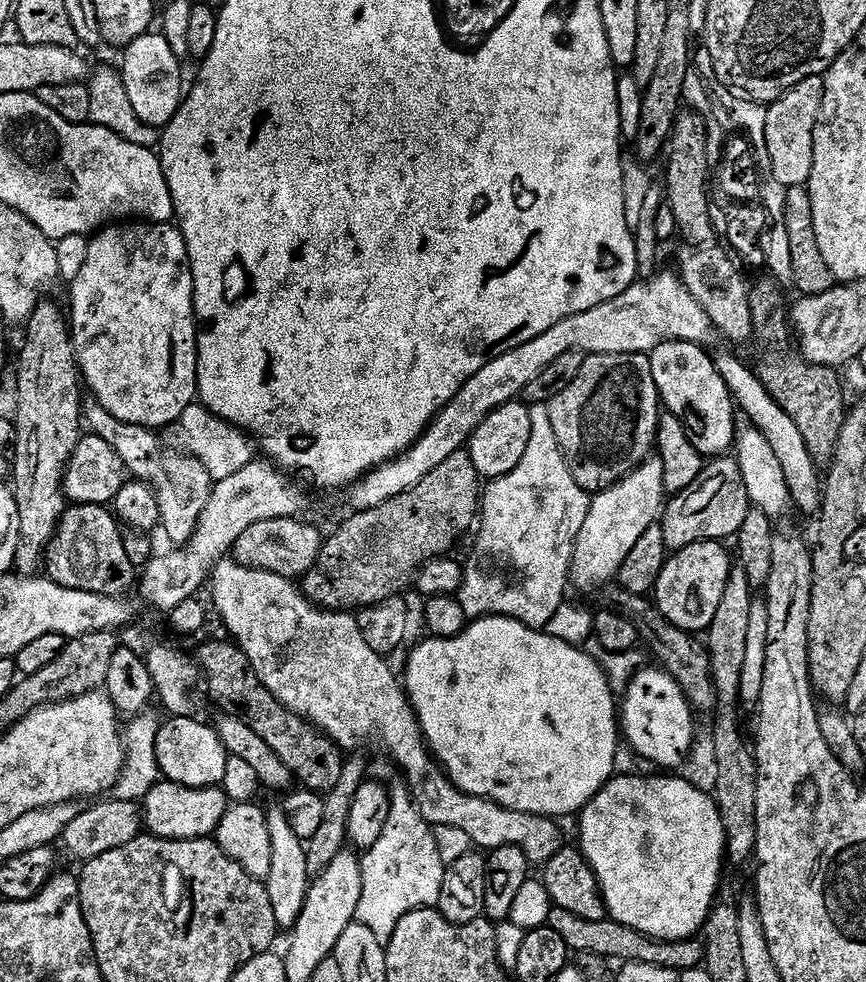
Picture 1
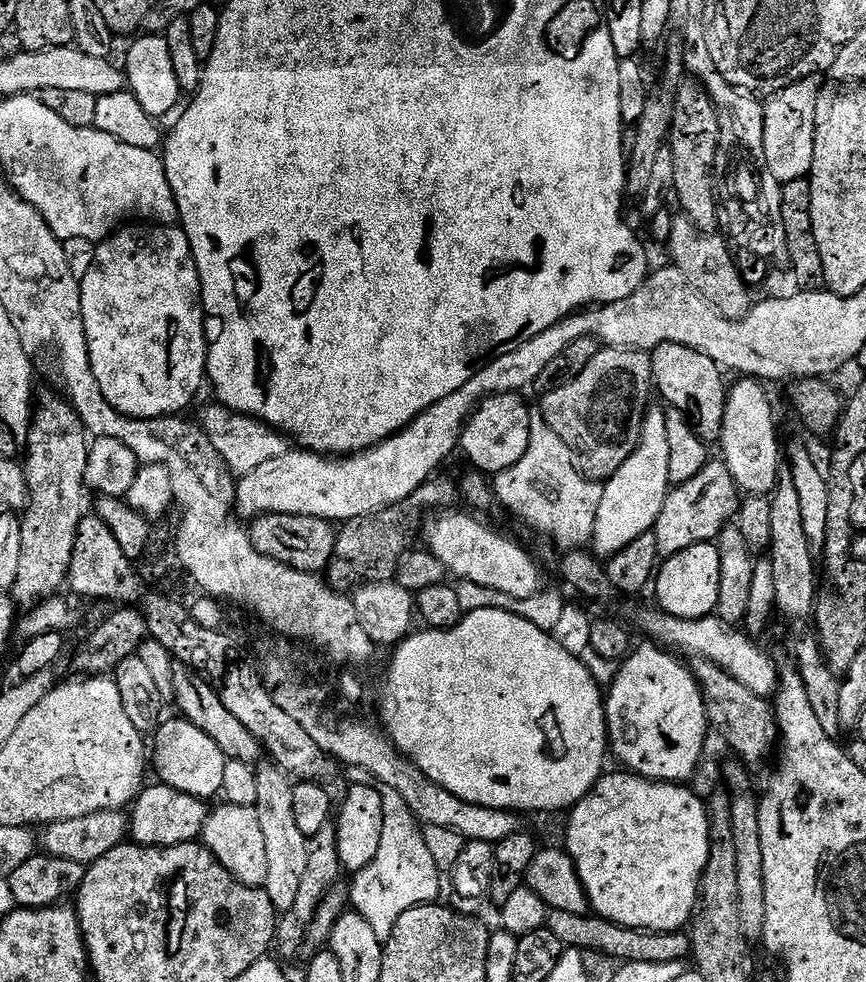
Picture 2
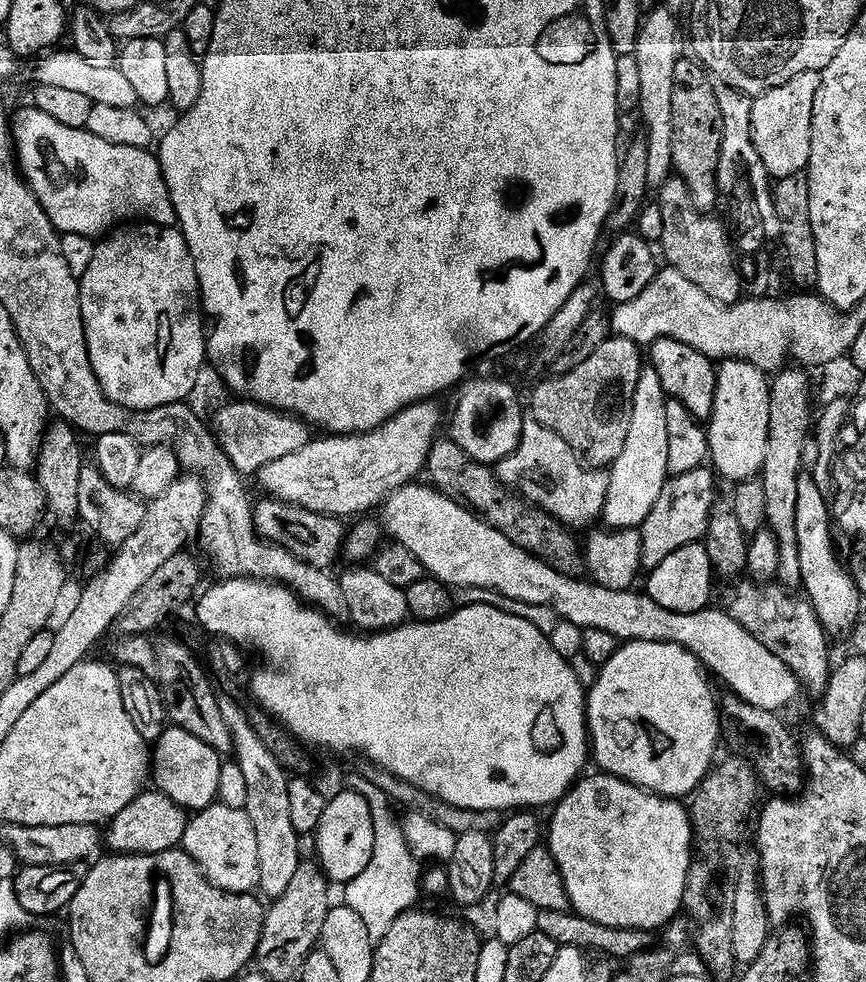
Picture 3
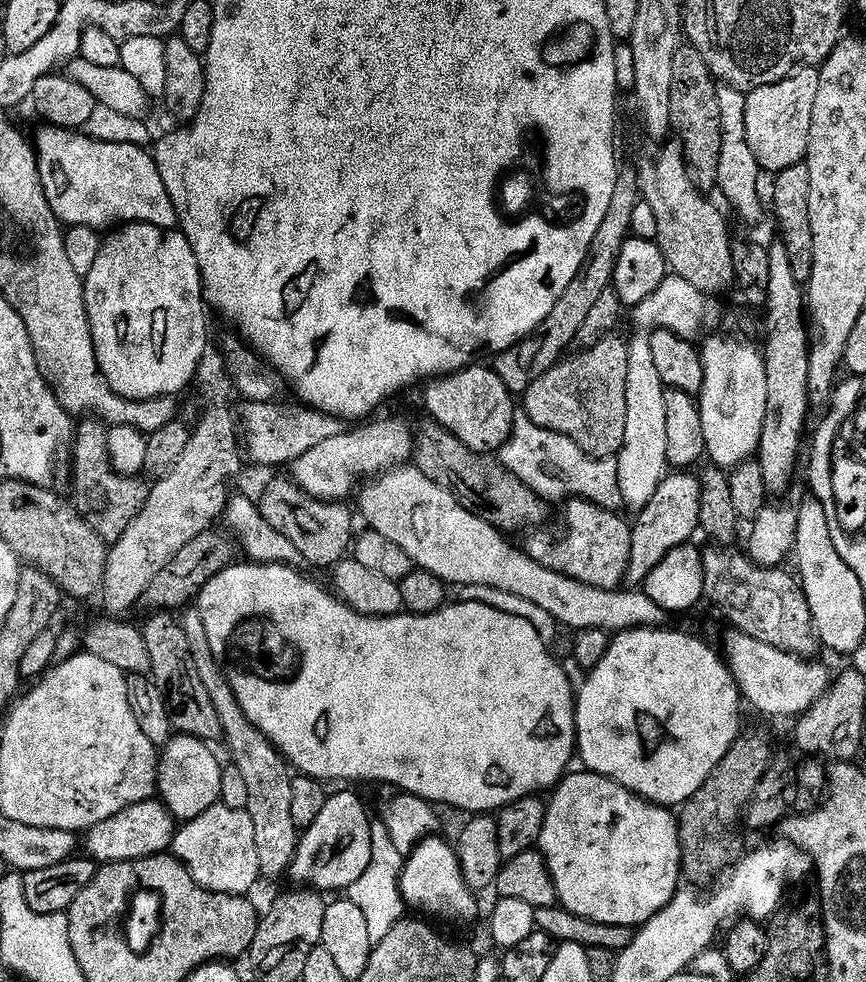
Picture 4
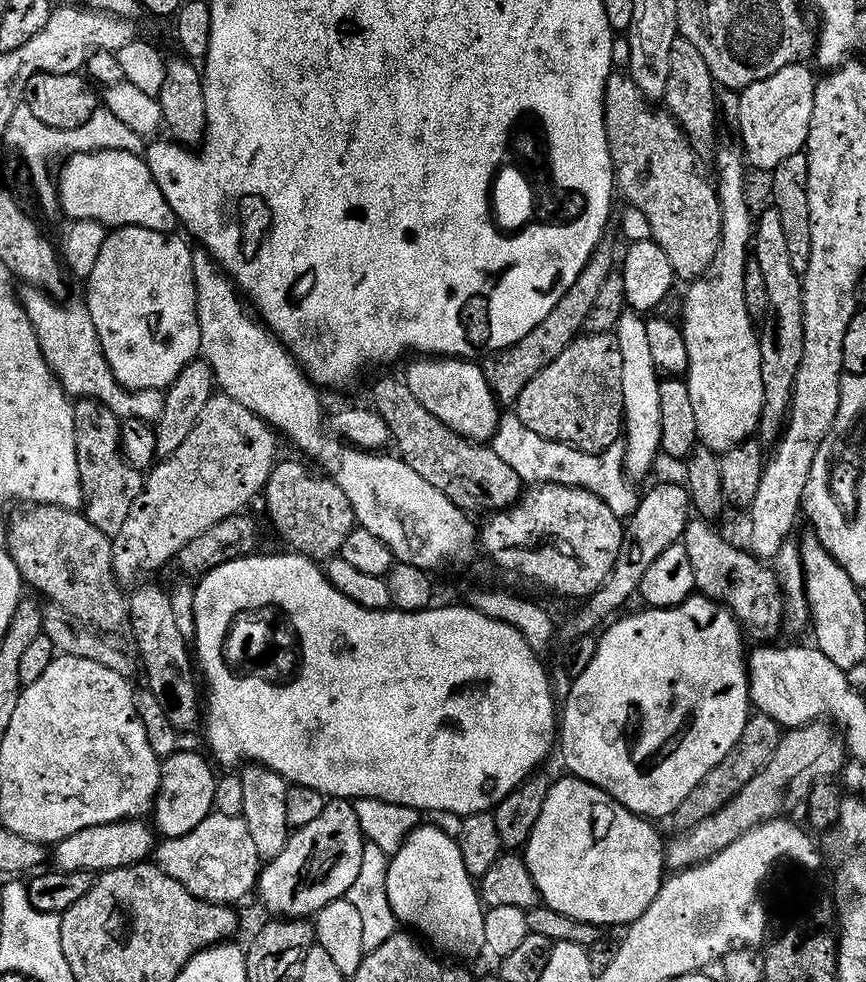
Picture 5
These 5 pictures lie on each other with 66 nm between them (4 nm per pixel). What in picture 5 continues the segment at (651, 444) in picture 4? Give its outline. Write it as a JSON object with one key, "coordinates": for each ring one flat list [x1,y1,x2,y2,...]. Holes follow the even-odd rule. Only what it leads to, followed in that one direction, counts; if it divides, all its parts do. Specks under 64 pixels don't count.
{"coordinates":[[625,310,614,333,618,350,622,350,622,398,626,433,624,466,629,477,636,482,640,482,651,470,656,456,661,455,662,442,662,397,658,394,662,376,654,366,650,337,646,334,647,325,648,320,641,313]]}

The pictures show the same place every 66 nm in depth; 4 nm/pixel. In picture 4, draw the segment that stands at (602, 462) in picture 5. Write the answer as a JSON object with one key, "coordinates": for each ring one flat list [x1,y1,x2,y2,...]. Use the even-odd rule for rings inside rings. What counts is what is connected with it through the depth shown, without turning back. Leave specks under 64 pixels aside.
{"coordinates":[[523,414,517,415,512,436,500,449,498,459,529,490,546,501,567,502,573,498,588,500,599,508,605,508,607,512,616,512,623,505,615,459,587,456,570,438,534,426,534,422,530,422,530,418]]}

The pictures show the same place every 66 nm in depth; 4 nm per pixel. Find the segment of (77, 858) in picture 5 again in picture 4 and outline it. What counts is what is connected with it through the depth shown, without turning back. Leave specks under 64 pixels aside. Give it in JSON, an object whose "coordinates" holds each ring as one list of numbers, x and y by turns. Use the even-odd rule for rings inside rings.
{"coordinates":[[156,798,143,800,134,806,126,806,126,810,118,810,114,818,106,818,106,822,98,822,98,826,88,829,86,856,100,866,134,862,167,853,171,849,173,835,174,818,163,803]]}

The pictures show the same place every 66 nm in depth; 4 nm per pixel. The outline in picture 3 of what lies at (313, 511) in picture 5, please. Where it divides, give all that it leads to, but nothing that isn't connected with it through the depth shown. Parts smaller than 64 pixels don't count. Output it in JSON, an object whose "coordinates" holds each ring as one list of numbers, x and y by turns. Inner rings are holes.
{"coordinates":[[264,498,261,504,259,501,252,509,252,524,264,540,282,546,287,552,315,568,331,569,331,564,336,559,341,559,346,528,345,525,340,525,343,523,335,516,323,516,284,500]]}

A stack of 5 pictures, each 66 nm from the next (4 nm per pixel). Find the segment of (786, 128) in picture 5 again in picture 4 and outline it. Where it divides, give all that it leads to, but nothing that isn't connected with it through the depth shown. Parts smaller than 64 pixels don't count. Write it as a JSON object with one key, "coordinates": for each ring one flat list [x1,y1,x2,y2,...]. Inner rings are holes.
{"coordinates":[[803,67,782,82,762,86,747,93,746,138,754,158,765,173,782,172,795,164,805,163,810,138,810,118,814,114,814,98,818,98,820,74,816,68]]}

